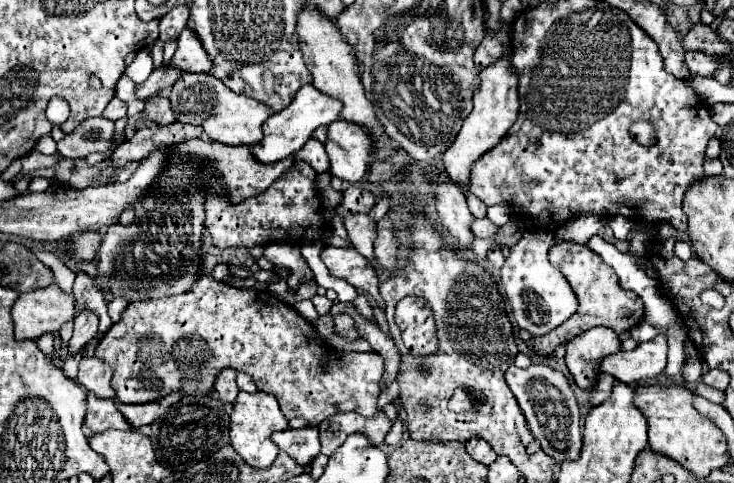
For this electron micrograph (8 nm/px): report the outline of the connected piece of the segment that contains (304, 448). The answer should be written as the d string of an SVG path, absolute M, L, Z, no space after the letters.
M305 426L299 430L287 428L283 432L271 434L271 440L287 452L299 466L309 466L321 452L319 430L315 426Z

